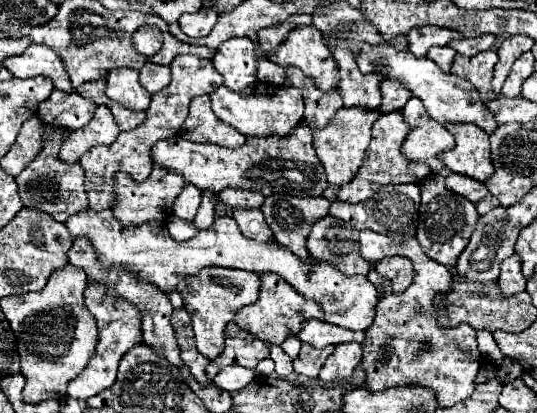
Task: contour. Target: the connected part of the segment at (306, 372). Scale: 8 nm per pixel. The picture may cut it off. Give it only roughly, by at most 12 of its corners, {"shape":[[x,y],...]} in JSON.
{"shape":[[301,346],[293,362],[297,374],[317,378],[335,346]]}

